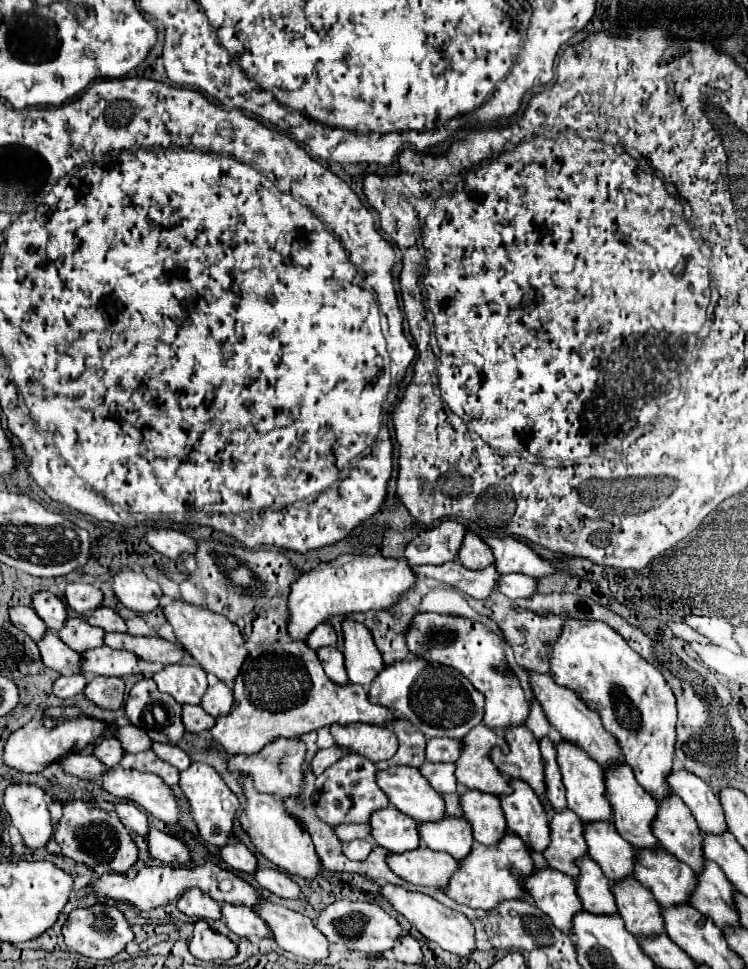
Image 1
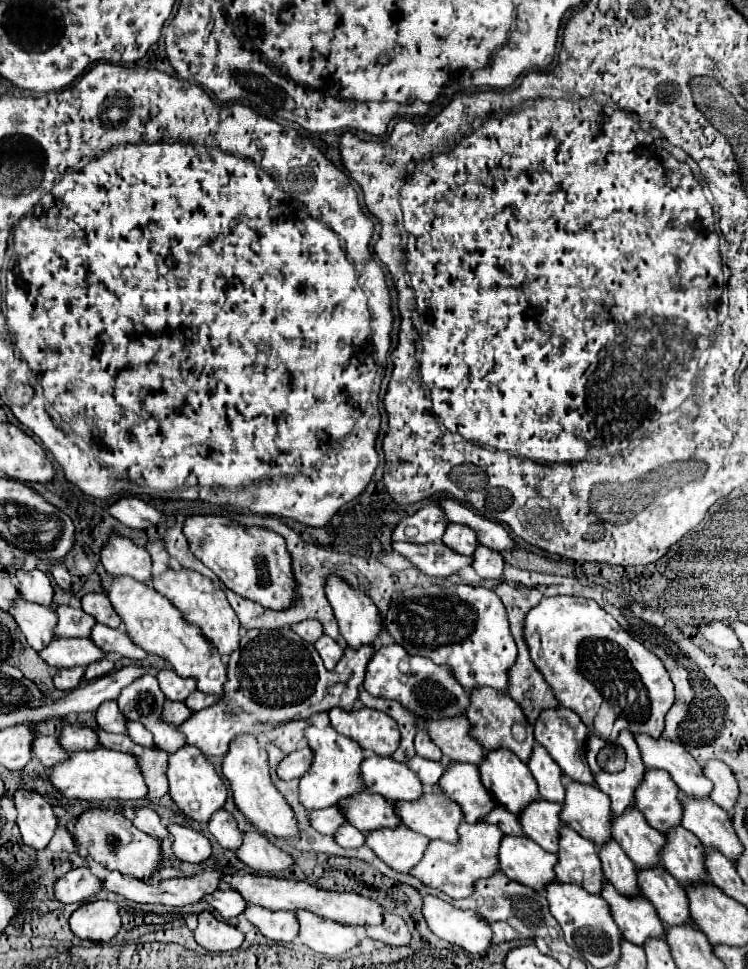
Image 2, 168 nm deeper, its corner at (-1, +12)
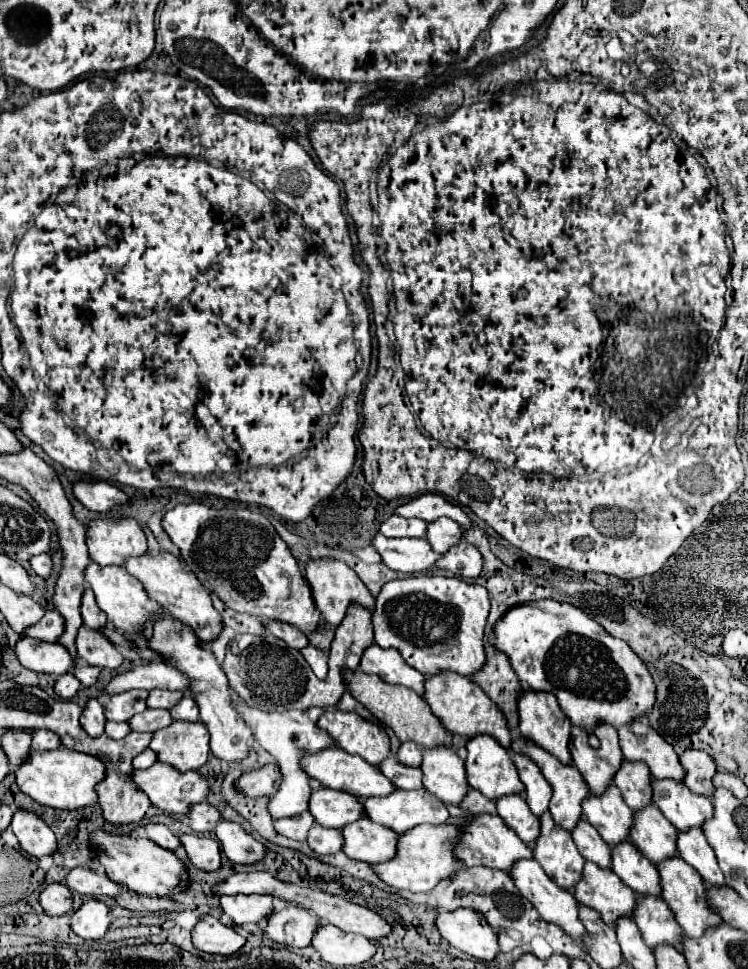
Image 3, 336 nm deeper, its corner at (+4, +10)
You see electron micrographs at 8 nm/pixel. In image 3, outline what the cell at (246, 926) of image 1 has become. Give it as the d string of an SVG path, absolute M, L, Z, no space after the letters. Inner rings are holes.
M280 905L270 915L264 931L272 941L280 945L308 947L318 927L320 917L316 917L308 909L302 909L298 905Z

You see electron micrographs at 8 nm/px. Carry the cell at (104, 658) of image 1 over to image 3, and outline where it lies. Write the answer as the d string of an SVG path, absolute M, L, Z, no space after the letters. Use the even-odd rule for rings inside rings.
M20 637L14 647L14 653L26 669L38 673L64 675L72 671L74 665L74 661L70 661L70 653L66 653L62 645L34 641L30 637Z

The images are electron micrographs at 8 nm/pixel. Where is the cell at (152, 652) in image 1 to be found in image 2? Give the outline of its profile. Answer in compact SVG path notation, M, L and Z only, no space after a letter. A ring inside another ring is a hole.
M97 623L91 631L91 639L107 653L117 653L121 657L129 657L133 661L137 659L145 659L147 651L143 651L143 647L135 645L131 641L131 637L125 631L119 629L111 629L111 627L103 627L101 623Z

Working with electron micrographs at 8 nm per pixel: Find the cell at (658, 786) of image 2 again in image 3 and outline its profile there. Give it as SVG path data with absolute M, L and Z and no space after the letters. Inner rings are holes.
M622 759L620 769L612 779L612 783L620 789L626 805L630 805L630 809L642 809L652 803L650 781L652 781L650 771L642 761L626 761L626 759Z

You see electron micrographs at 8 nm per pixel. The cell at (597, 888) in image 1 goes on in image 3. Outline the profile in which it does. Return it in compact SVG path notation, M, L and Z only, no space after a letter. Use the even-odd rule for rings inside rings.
M548 811L540 815L540 835L532 845L532 853L546 875L562 889L572 889L578 877L582 877L584 859L580 857L570 831L558 827Z

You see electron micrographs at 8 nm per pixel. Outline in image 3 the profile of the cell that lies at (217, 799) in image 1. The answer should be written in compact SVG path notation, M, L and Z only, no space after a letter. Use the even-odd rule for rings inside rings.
M154 763L150 769L134 771L132 783L148 795L152 807L164 813L184 815L190 805L204 801L208 795L208 783L198 771L178 773L170 765Z

